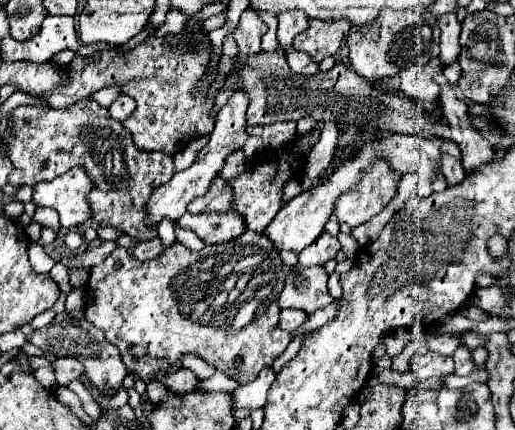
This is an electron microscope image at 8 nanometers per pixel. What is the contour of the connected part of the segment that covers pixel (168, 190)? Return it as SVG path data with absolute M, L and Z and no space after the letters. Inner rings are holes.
M240 89L236 91L230 101L222 107L222 111L216 115L216 125L214 125L214 131L210 133L210 139L208 139L208 145L196 155L194 163L184 169L184 171L178 171L168 183L164 183L162 187L158 187L150 201L148 201L148 223L150 225L156 225L160 223L164 217L170 217L170 219L178 219L182 217L182 213L186 213L186 207L188 203L198 197L198 195L204 195L210 187L210 181L218 175L218 171L224 167L226 163L226 157L232 155L234 151L240 151L246 143L246 139L250 137L246 133L248 129L248 123L246 123L246 107L248 107L248 95Z

